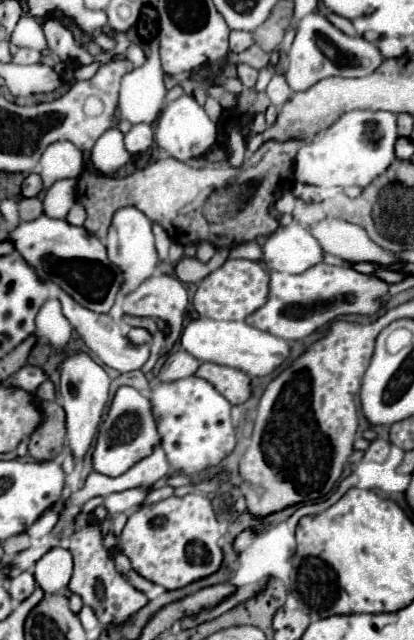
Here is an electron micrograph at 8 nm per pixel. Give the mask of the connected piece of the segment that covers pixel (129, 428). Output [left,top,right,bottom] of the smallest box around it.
[92,387,162,477]

